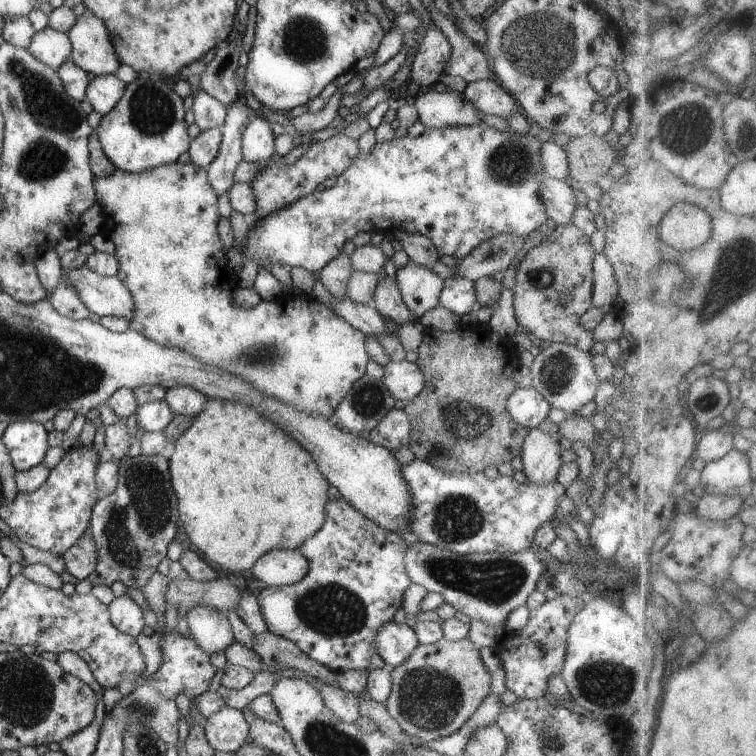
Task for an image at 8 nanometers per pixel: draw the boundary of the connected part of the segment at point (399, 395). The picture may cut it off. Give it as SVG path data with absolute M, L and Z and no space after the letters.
M406 359L391 360L383 367L385 373L381 380L395 400L402 400L408 404L425 387L424 375L416 363Z

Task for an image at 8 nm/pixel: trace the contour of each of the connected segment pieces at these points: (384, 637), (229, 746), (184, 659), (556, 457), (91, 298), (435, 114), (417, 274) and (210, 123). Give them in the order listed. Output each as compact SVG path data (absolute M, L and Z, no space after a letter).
M390 621L382 625L375 638L375 647L382 660L393 667L401 665L419 645L414 629L406 623Z
M224 705L205 718L203 724L209 745L218 752L233 754L247 742L249 724L241 710Z
M166 624L154 627L154 631L160 635L160 648L162 651L162 664L158 670L149 677L142 677L136 683L138 685L148 685L157 690L164 698L174 701L178 694L185 694L191 700L208 691L212 677L218 669L212 664L211 655L200 648L200 645L191 637L184 636L180 632L172 629L168 630Z
M537 428L530 429L521 450L527 484L545 485L556 481L558 469L563 464L560 459L562 450L559 437Z
M86 265L61 270L63 280L76 289L89 312L94 312L100 317L117 316L131 321L134 301L129 288L124 286L117 275L99 275Z
M430 88L424 90L423 94L414 101L418 120L426 129L445 129L484 123L478 117L474 105L460 92L439 93L434 88Z
M410 260L403 267L397 268L395 279L406 308L418 320L424 312L440 304L439 296L443 289L443 278L430 267Z
M202 89L193 90L194 124L205 131L214 127L221 127L225 123L227 106L220 100L206 94Z

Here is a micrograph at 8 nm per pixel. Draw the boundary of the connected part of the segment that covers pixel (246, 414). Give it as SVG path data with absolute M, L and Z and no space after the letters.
M207 399L205 407L200 414L197 414L192 421L191 426L181 434L181 437L172 445L169 459L169 472L171 474L171 484L179 500L180 524L186 528L186 532L191 542L196 546L196 550L208 558L208 562L218 564L222 573L250 572L254 563L263 554L274 549L299 549L306 539L314 536L322 528L325 521L325 506L328 499L329 482L322 476L318 470L316 461L310 456L310 453L298 444L298 441L284 432L277 424L274 424L269 418L261 415L251 406L246 406L241 402L230 402L222 399Z

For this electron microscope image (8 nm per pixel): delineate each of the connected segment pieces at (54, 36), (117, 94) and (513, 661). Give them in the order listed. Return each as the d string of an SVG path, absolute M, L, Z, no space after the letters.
M46 27L35 31L27 48L40 62L57 69L69 59L71 42L68 33Z
M116 75L92 77L87 86L85 97L92 104L93 110L105 115L118 104L125 88L126 85Z
M558 595L552 600L547 600L542 606L529 612L528 623L518 633L507 633L497 646L496 652L501 660L501 667L505 672L505 684L520 699L534 700L544 697L547 690L547 682L552 675L559 675L562 670L566 651L568 629L579 610L586 604L586 600L580 597Z

